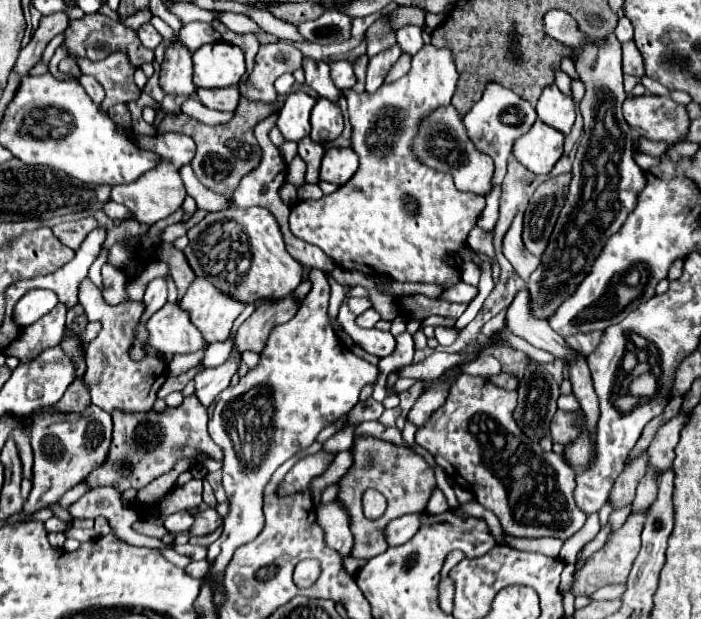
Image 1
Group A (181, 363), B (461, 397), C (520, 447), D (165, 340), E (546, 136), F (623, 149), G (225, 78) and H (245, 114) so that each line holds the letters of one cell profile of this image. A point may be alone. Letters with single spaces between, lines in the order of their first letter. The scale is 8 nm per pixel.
A
B C
D
E
F
G
H

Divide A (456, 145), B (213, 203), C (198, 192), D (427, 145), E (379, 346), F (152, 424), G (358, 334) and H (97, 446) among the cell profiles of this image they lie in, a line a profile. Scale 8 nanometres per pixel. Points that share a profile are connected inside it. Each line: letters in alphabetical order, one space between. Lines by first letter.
A D
B C
E G
F
H

